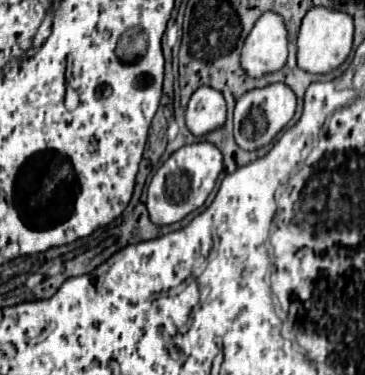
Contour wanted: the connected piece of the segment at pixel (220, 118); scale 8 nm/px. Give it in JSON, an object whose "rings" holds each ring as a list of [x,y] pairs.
{"rings":[[[199,86],[185,108],[187,128],[195,136],[203,136],[225,122],[225,98],[211,86]]]}

